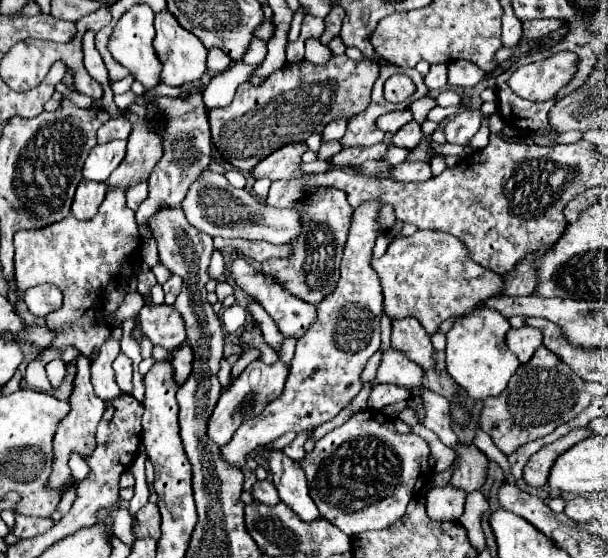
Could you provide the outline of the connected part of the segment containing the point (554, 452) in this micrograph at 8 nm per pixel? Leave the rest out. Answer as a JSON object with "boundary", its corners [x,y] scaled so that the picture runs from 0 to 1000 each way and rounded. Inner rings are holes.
{"boundary":[[[951,767],[951,771],[941,771],[938,778],[931,778],[928,785],[895,799],[891,806],[885,806],[882,814],[875,814],[862,835],[862,864],[868,864],[868,871],[898,871],[901,864],[901,846],[911,832],[911,824],[931,810],[938,799],[944,799],[947,792],[967,785],[970,774],[964,767]]]}

